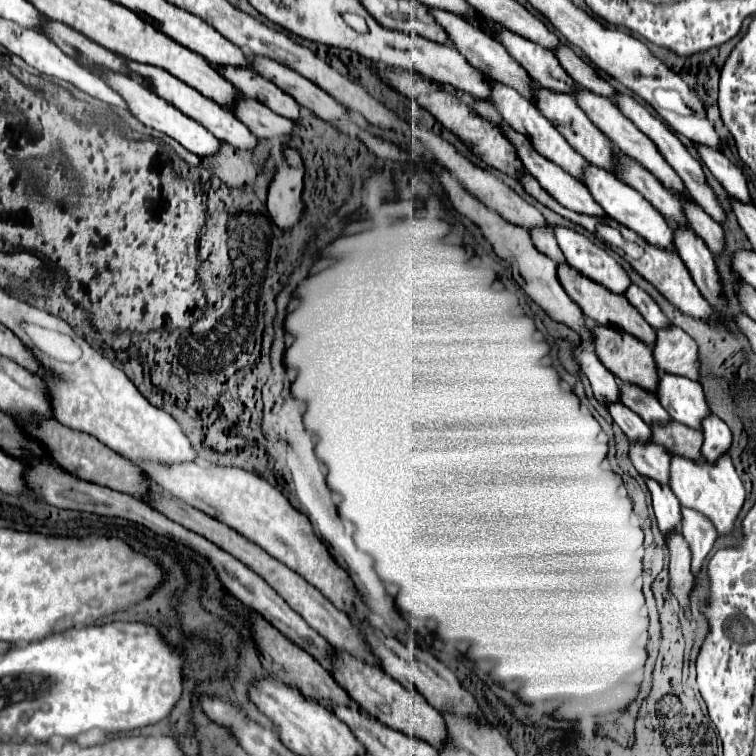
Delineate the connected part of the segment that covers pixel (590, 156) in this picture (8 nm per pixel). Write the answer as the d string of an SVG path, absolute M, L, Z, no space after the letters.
M542 85L532 89L532 101L536 103L534 107L546 117L550 119L550 123L554 123L554 127L560 131L560 135L570 143L570 147L574 147L574 151L578 151L588 163L594 163L606 171L612 171L612 143L606 139L606 135L602 135L602 131L598 131L598 127L586 117L586 113L574 103L574 99L570 95L562 95L558 91L546 89Z

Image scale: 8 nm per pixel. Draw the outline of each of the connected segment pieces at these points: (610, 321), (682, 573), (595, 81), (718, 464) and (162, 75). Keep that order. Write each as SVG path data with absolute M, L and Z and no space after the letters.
M560 263L558 269L556 269L556 273L558 273L558 279L560 279L560 285L568 293L568 297L574 303L578 303L578 307L582 309L582 313L586 315L586 319L602 323L602 325L618 327L618 329L622 329L622 331L626 331L626 333L642 339L646 345L654 343L654 329L642 319L642 315L636 311L636 307L630 305L630 301L624 295L616 295L616 293L608 291L606 287L602 287L600 283L594 283L592 279L588 279L586 275L582 275L580 271L576 271L568 263Z
M668 531L664 535L666 547L670 551L670 579L672 579L672 593L682 607L688 609L688 591L692 587L692 573L690 573L690 547L682 533Z
M566 43L558 45L554 49L556 59L562 63L562 67L566 69L566 73L582 87L590 87L590 91L598 91L598 95L606 95L606 97L614 97L614 87L602 79L598 75L598 71L594 67L590 67L586 61L582 61Z
M670 453L670 487L684 507L694 507L696 511L708 515L720 535L732 533L734 521L744 505L744 487L728 453L718 455L716 461L700 459L698 463L684 455Z
M128 61L128 63L130 63L130 71L142 71L142 75L150 75L150 79L154 79L154 93L158 93L168 103L174 103L174 107L178 107L182 113L190 115L192 119L198 119L198 123L202 123L202 127L206 127L216 139L220 139L222 143L228 143L228 145L232 145L234 149L240 149L240 151L252 151L252 149L256 149L258 137L242 121L238 121L234 113L230 113L224 107L220 107L218 103L206 99L196 89L192 89L190 85L186 85L184 81L176 79L174 75L170 75L168 71L164 71L160 67L142 65L142 63L134 63L134 61Z

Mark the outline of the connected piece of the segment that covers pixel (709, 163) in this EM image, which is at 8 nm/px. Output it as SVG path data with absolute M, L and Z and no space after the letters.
M694 143L702 163L710 169L710 173L722 183L722 187L734 195L736 199L740 201L750 201L750 195L748 195L748 187L746 187L746 177L742 175L742 171L730 163L720 151L716 151L714 147L706 147L704 143Z

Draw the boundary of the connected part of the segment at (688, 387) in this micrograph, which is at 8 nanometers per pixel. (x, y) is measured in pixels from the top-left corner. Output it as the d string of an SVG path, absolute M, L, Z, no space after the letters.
M662 373L658 377L658 387L654 393L660 405L666 407L670 417L678 423L686 423L688 427L698 427L702 415L710 413L700 383L688 377Z

